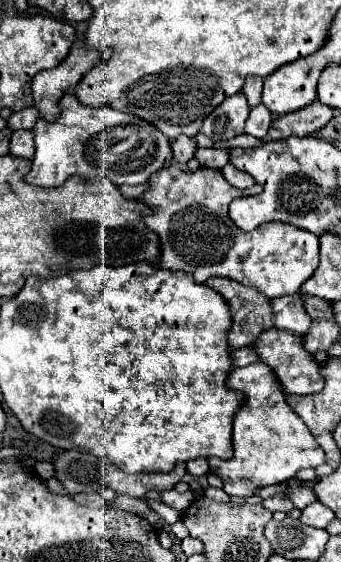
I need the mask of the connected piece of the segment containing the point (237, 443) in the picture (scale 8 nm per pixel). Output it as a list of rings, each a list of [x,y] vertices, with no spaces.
[[[263,363],[237,367],[227,379],[227,389],[243,393],[243,403],[233,421],[233,457],[229,461],[211,459],[209,467],[223,481],[227,495],[253,497],[257,489],[285,483],[299,469],[325,463],[325,453],[313,439],[307,425],[289,409],[277,379]]]

